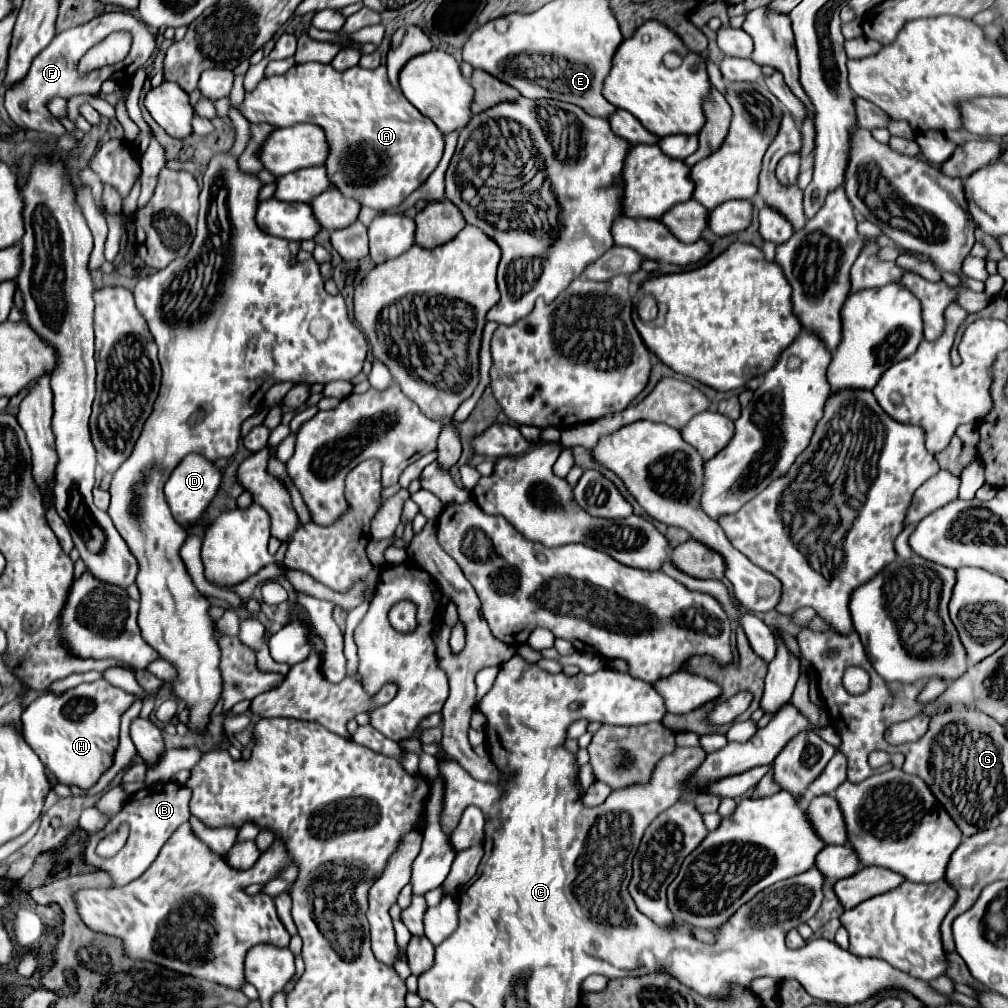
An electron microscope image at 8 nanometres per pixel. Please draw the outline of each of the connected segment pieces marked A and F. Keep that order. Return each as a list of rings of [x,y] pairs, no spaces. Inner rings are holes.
[[[295,64],[281,76],[263,78],[253,92],[245,94],[241,112],[249,122],[269,122],[277,128],[293,126],[299,122],[319,124],[325,130],[331,146],[325,168],[333,178],[333,186],[339,188],[345,196],[355,198],[363,206],[375,210],[397,208],[437,168],[443,154],[441,132],[437,126],[433,126],[433,122],[429,122],[429,118],[421,116],[419,110],[413,110],[413,106],[405,102],[399,90],[389,86],[385,66],[375,70],[353,66],[345,72],[339,72],[331,64]]]
[[[109,12],[109,14],[101,14],[89,22],[85,22],[83,26],[75,26],[75,28],[67,28],[63,30],[61,34],[57,34],[57,38],[43,50],[39,52],[33,62],[31,62],[31,68],[29,72],[25,74],[23,80],[19,80],[17,84],[13,84],[7,94],[5,94],[5,108],[9,112],[9,118],[11,122],[21,128],[21,130],[39,130],[39,132],[47,132],[47,134],[55,134],[55,136],[63,136],[65,134],[65,128],[63,126],[51,126],[51,112],[47,108],[47,104],[57,98],[57,96],[63,96],[63,98],[71,98],[75,94],[97,94],[101,90],[101,84],[107,80],[107,78],[113,78],[121,84],[127,84],[131,82],[133,74],[137,72],[139,66],[143,66],[151,52],[155,48],[155,36],[147,30],[147,26],[143,22],[139,22],[137,18],[133,18],[129,12]],[[113,32],[129,32],[131,38],[133,38],[133,44],[131,44],[131,50],[127,54],[125,60],[117,62],[117,64],[111,64],[111,66],[103,66],[101,70],[95,70],[87,76],[79,76],[77,72],[77,62],[79,58],[91,50],[95,44],[103,42],[109,34]]]

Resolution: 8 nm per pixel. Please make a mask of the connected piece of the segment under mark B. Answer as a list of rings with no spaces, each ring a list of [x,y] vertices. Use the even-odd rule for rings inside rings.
[[[169,780],[169,782],[157,782],[157,784],[151,784],[143,790],[139,790],[137,794],[133,794],[127,804],[123,806],[123,810],[109,822],[109,826],[97,834],[91,836],[89,844],[87,844],[87,852],[85,852],[85,862],[99,868],[99,870],[105,870],[111,874],[115,886],[125,886],[129,882],[133,882],[135,878],[139,878],[151,864],[153,860],[159,856],[159,850],[163,848],[163,844],[169,840],[169,836],[183,824],[191,818],[191,812],[189,812],[189,802],[191,802],[191,790],[175,780]],[[121,822],[127,822],[129,824],[129,838],[125,842],[125,846],[119,850],[117,856],[113,858],[99,858],[95,854],[95,846],[99,844],[99,840],[103,840],[107,834],[111,834],[113,830],[117,830],[117,826]]]

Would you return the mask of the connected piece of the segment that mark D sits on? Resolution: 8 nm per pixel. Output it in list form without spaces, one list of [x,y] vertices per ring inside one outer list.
[[[189,454],[181,464],[171,472],[167,484],[165,484],[165,496],[169,500],[173,518],[183,526],[189,528],[189,522],[197,522],[201,514],[207,510],[211,500],[215,498],[221,484],[221,472],[215,468],[213,462],[203,458],[201,454]]]

